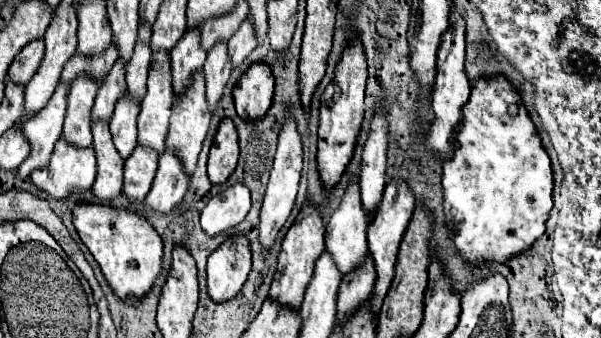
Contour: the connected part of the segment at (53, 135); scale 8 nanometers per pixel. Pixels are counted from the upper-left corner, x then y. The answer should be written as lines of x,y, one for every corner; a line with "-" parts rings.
60,82
58,90
54,90
54,98
50,98
50,102
42,110
38,110
34,118
28,118
24,122
24,134
30,140
32,152
18,168
18,176
22,180
26,180
34,168
48,166
54,144
62,134
62,124
68,106
68,90
70,86
62,86

